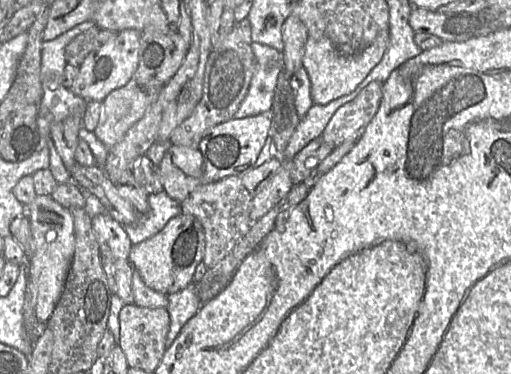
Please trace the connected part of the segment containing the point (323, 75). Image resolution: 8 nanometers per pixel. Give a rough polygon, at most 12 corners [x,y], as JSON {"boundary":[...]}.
{"boundary":[[388,30],[354,55],[308,37],[302,67],[314,104],[352,93],[381,62]]}

